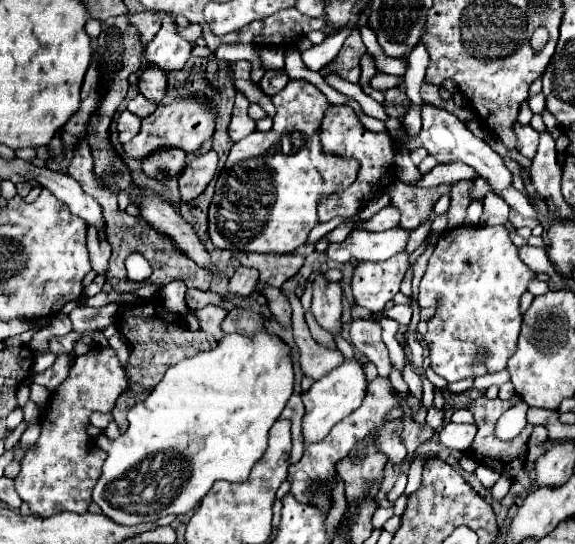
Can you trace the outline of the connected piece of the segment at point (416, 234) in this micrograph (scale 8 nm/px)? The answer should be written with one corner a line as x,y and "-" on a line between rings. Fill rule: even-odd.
432,211
432,215
430,215
430,219
426,221
426,223
422,223
422,225
418,225
412,233
410,233
410,239
408,239
408,245
406,245
406,251
410,253
410,251
414,251
414,249
418,249
424,241
426,241
426,237
430,235
430,225
432,225
432,221
434,221
434,217
436,217
436,213

